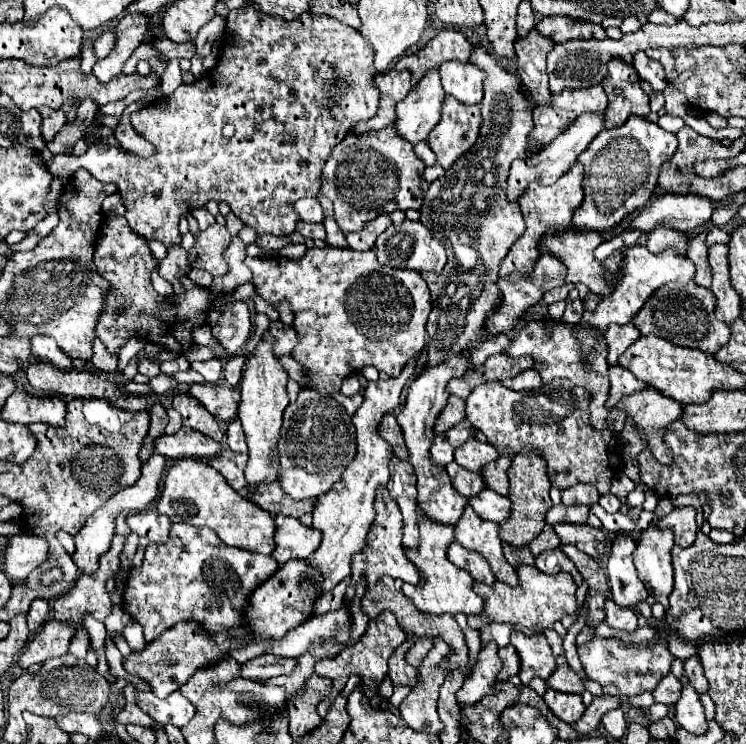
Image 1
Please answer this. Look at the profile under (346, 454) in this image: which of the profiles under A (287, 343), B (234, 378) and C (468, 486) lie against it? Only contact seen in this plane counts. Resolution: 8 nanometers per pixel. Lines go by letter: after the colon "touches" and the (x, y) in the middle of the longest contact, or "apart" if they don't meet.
A: apart
B: apart
C: apart

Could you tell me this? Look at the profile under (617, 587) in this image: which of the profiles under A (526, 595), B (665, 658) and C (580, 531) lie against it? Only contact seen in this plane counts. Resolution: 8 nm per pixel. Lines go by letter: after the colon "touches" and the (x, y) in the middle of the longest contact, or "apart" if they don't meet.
A: apart
B: apart
C: touches (607, 549)

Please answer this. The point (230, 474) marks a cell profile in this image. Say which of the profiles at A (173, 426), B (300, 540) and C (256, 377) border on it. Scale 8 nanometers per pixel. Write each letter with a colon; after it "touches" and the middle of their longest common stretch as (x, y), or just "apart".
A: apart
B: apart
C: touches (244, 471)

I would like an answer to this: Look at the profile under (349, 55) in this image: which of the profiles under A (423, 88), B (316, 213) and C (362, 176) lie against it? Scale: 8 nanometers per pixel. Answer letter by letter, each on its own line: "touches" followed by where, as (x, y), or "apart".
A: apart
B: touches (296, 201)
C: touches (327, 159)

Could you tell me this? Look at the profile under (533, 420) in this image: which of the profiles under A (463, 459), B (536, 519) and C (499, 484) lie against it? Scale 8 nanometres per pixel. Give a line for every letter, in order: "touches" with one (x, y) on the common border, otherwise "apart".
A: touches (494, 447)
B: touches (542, 458)
C: touches (505, 456)

